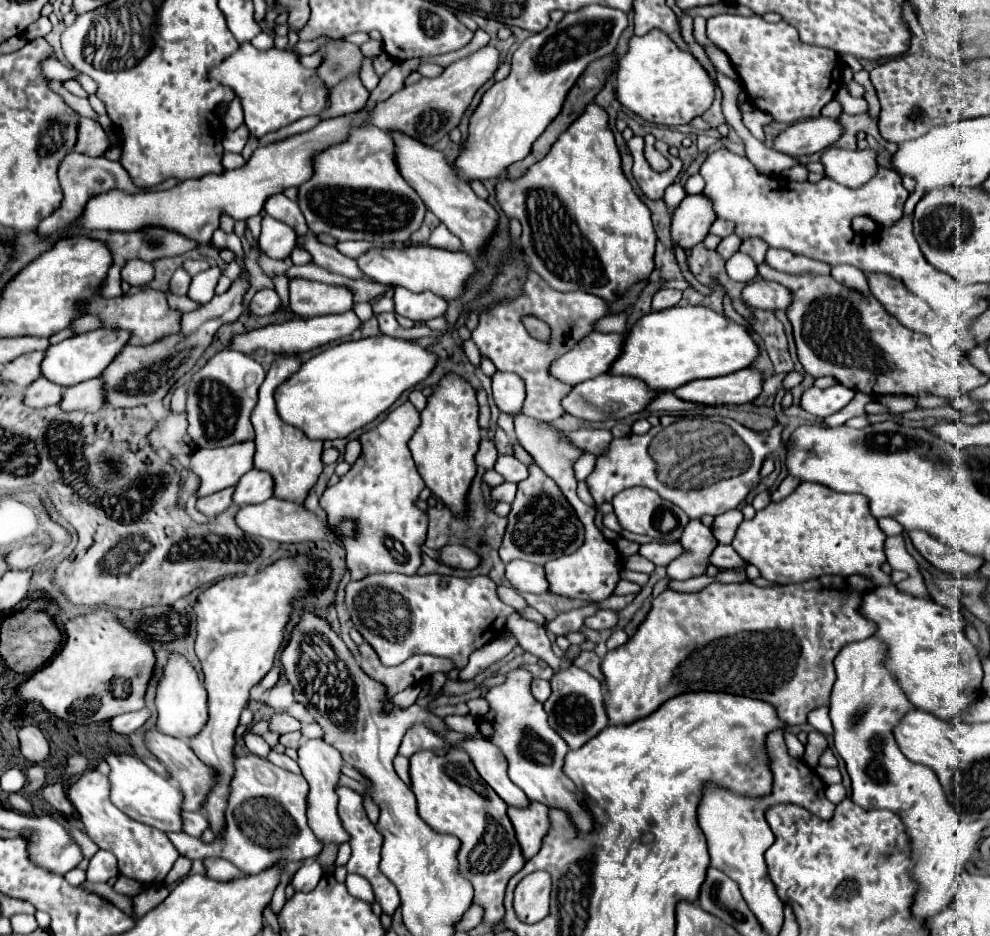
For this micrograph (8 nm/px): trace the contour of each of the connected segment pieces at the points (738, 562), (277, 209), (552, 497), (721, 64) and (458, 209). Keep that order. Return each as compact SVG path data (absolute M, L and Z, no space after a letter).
M718 544L716 550L712 552L712 564L716 564L718 568L734 568L734 566L744 566L742 558L738 558L738 554L734 552L732 546L722 546Z
M274 194L268 198L268 202L264 204L264 212L288 226L292 226L296 230L298 236L306 234L308 232L308 226L306 226L306 220L304 220L304 214L300 212L300 208L296 206L294 200L286 198L284 194Z
M536 464L530 466L530 476L518 484L516 500L508 516L508 528L500 546L500 558L512 562L516 558L544 566L546 562L574 552L584 542L584 526L574 514L560 488Z
M705 47L704 50L711 63L719 72L731 79L735 79L737 77L737 74L732 67L729 58L724 52L715 47Z
M396 130L388 132L394 140L396 146L396 166L402 174L402 178L418 192L418 196L422 198L422 202L426 204L426 208L442 222L446 224L446 228L456 234L462 240L462 246L468 254L480 254L482 246L486 244L486 240L490 238L490 234L496 228L498 222L498 214L496 210L482 198L478 198L472 188L458 176L458 172L454 170L454 166L450 166L444 158L442 152L424 146L418 140L408 138L406 134L400 134Z

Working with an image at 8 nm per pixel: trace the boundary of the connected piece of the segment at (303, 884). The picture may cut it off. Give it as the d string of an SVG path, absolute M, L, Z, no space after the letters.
M308 860L296 870L292 878L292 886L296 892L312 892L318 886L320 878L322 878L320 864L316 860Z

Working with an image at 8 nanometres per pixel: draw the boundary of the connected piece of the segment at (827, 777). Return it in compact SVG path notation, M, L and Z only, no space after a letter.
M818 766L818 768L816 768L816 774L818 774L818 776L824 780L824 784L828 784L828 786L842 782L838 768L824 768L824 766Z

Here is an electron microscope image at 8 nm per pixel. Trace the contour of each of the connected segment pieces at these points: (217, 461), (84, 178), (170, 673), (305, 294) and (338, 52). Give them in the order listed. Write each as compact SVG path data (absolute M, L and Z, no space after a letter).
M238 442L228 448L208 448L208 450L196 450L190 458L190 470L194 470L202 478L202 486L198 490L198 496L214 494L222 488L236 486L238 478L244 476L254 468L254 442Z
M70 152L60 168L58 168L58 178L60 178L60 186L62 186L62 192L64 192L64 198L62 198L62 206L58 210L54 210L54 214L50 214L48 218L44 218L38 226L38 234L40 236L46 236L46 234L54 234L54 232L60 232L60 230L66 230L66 226L70 226L84 210L84 204L104 192L104 190L112 190L112 188L120 188L120 190L126 190L126 192L140 192L136 190L132 178L128 178L126 170L120 166L120 162L112 162L108 158L88 158L84 154L78 154L78 152Z
M172 654L168 658L168 664L164 668L164 678L158 684L156 706L158 706L158 730L168 736L190 740L196 734L200 734L204 722L208 722L206 690L198 680L196 670L180 654Z
M290 280L290 308L302 318L322 314L344 314L352 308L352 294L322 282Z
M330 40L330 44L320 48L320 52L324 52L326 58L316 72L320 78L324 78L324 84L328 90L348 74L358 72L362 66L360 48L354 44L348 44L342 40Z

